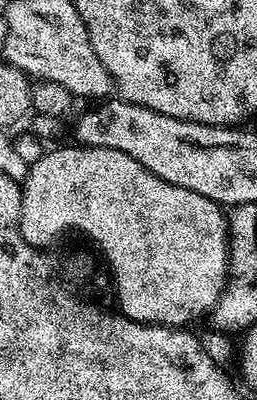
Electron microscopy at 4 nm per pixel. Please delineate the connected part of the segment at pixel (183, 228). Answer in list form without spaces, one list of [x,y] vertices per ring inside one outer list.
[[[71,146],[72,148],[56,148],[45,151],[44,156],[34,162],[28,169],[28,177],[22,182],[20,194],[20,229],[25,244],[32,244],[35,248],[46,248],[55,245],[55,240],[63,232],[73,228],[76,232],[85,232],[91,243],[98,249],[99,255],[106,259],[106,266],[112,271],[112,277],[116,283],[115,301],[119,305],[119,311],[140,324],[163,324],[169,328],[179,329],[188,326],[191,320],[199,316],[207,317],[220,301],[220,295],[224,293],[224,283],[228,281],[228,221],[221,205],[214,203],[197,192],[186,190],[182,186],[174,186],[162,178],[158,178],[152,172],[146,171],[134,158],[122,154],[122,150],[110,150],[109,148],[86,148],[83,146]]]

